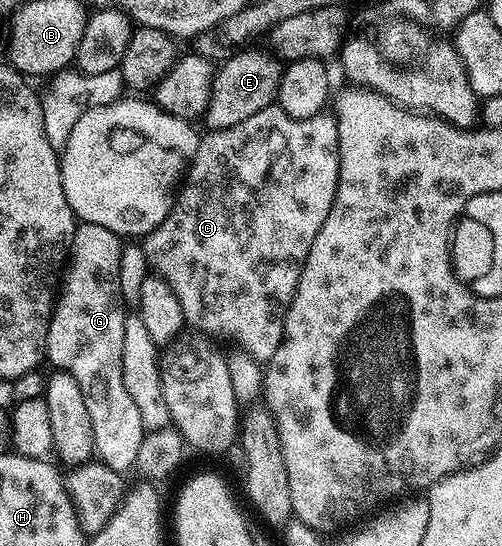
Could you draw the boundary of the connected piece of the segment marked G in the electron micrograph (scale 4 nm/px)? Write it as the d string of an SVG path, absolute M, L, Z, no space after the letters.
M83 222L77 223L76 229L74 230L74 242L72 243L72 249L68 251L68 263L62 273L62 283L58 288L58 295L56 298L56 305L52 307L52 317L50 318L50 330L46 334L46 360L47 363L52 363L51 366L55 371L58 372L68 372L74 378L74 382L78 382L78 387L82 390L82 398L86 402L86 411L90 414L90 427L94 429L94 446L96 447L95 455L98 457L99 463L105 464L106 466L110 466L110 470L114 470L115 472L119 472L121 474L127 473L127 468L130 470L136 468L136 459L138 458L138 450L142 447L142 438L145 434L145 428L142 426L142 418L138 415L138 405L135 404L134 398L130 398L130 393L126 390L126 382L122 378L122 342L126 338L126 303L122 296L122 289L119 285L119 263L122 257L122 250L124 248L124 244L122 243L121 237L115 236L113 232L110 230L106 230L106 226L94 226L93 224L85 224Z

